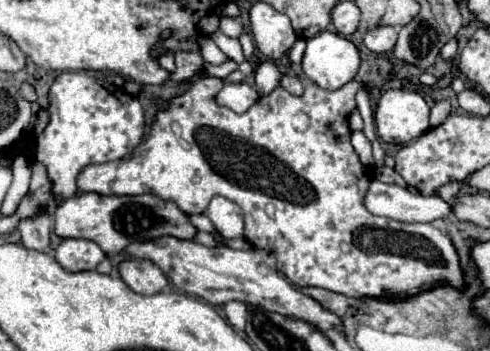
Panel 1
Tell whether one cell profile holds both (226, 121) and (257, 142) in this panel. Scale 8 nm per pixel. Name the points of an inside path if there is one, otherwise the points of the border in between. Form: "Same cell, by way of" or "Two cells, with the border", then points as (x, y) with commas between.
Same cell, by way of (254, 139)

